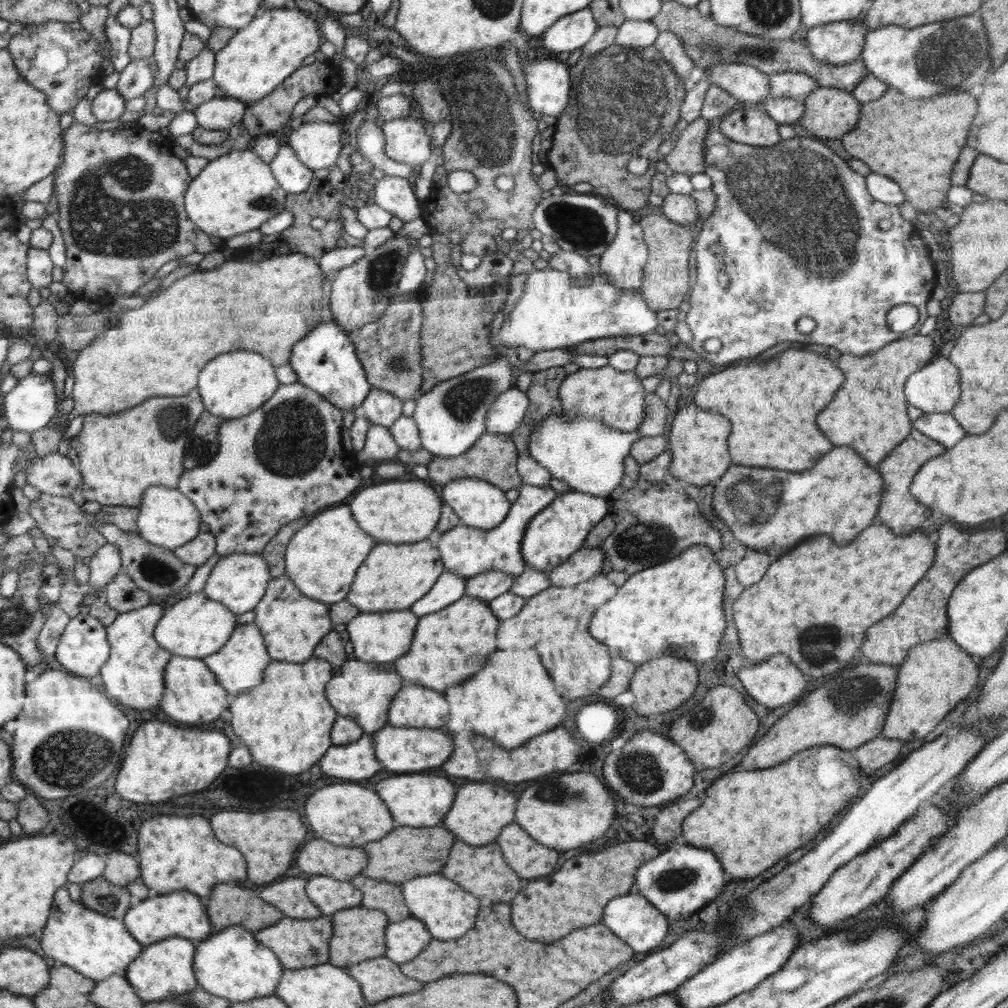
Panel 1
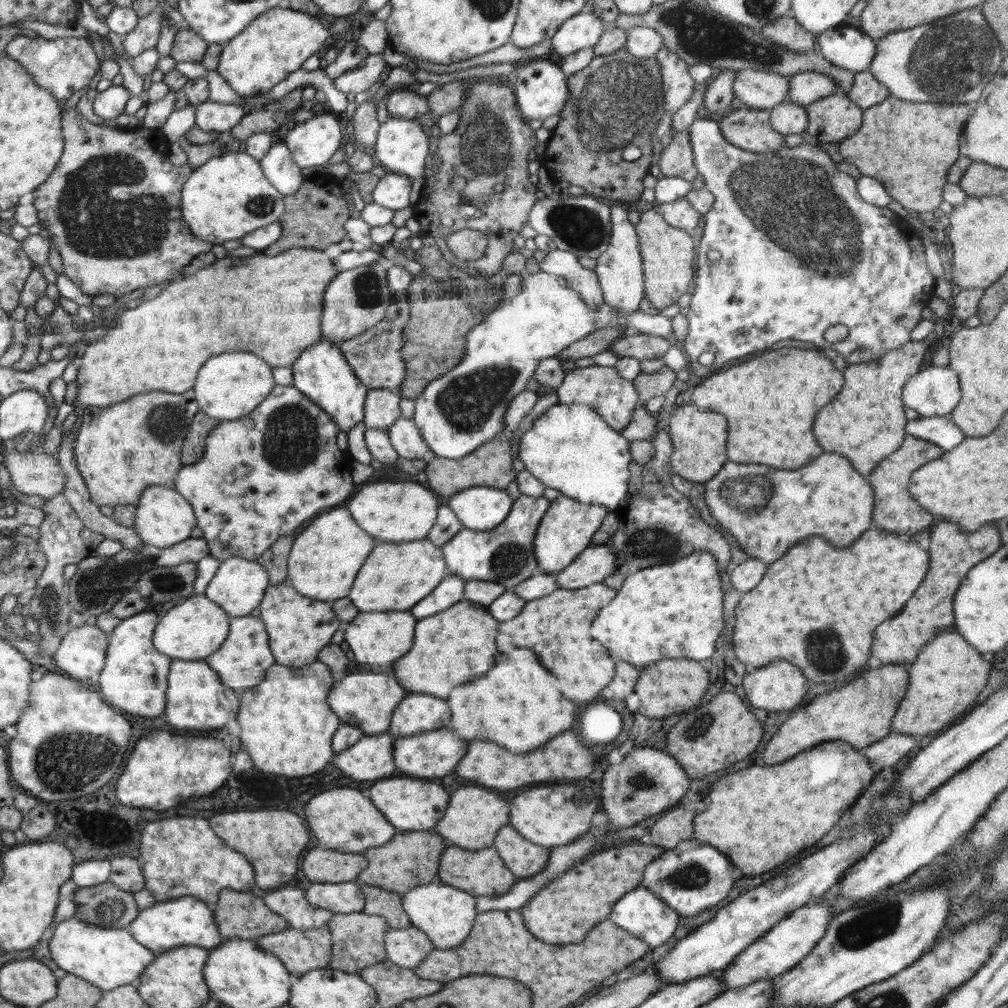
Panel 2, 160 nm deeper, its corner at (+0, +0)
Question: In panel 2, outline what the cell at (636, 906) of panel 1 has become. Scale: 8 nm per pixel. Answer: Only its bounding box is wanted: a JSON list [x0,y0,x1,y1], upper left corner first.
[610,886,680,947]

